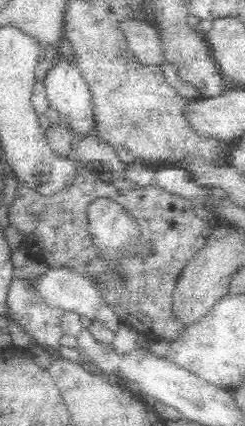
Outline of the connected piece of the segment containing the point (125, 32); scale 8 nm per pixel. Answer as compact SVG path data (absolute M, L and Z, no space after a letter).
M123 19L115 25L115 29L125 37L133 59L145 67L149 65L161 65L159 57L159 41L157 33L149 23L137 21L137 19Z

